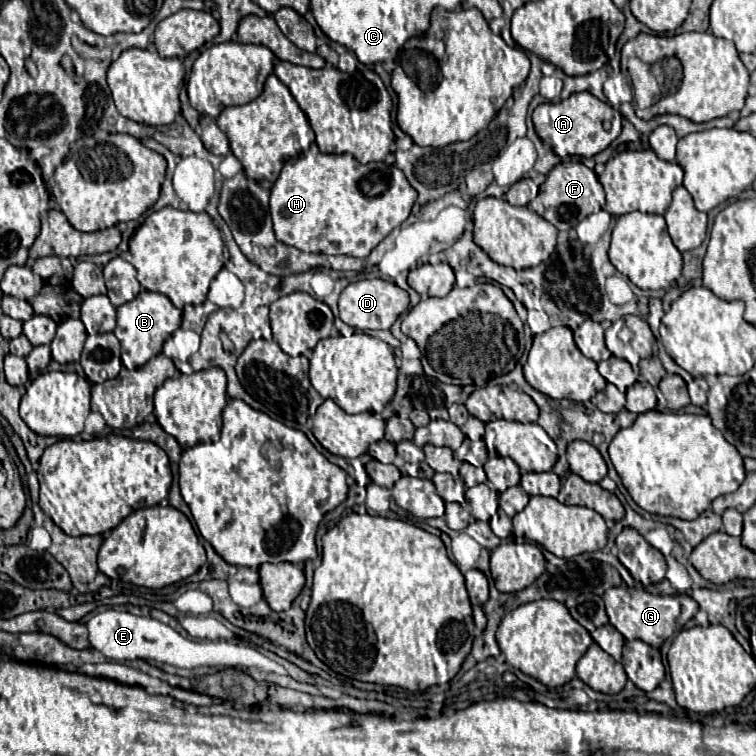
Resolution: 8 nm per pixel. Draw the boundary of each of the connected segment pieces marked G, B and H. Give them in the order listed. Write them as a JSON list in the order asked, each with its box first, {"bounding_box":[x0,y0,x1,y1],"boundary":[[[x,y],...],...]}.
[{"bounding_box":[603,588,699,648],"boundary":[[[609,588],[603,594],[603,602],[607,608],[609,622],[627,638],[627,640],[643,640],[645,644],[659,648],[669,636],[681,630],[699,610],[697,602],[687,594],[675,596],[655,596],[645,590],[635,588]]]},{"bounding_box":[113,290,181,370],"boundary":[[[141,290],[131,302],[117,308],[117,328],[113,334],[121,342],[121,360],[127,370],[139,368],[149,358],[157,356],[161,352],[161,344],[181,326],[181,310],[173,306],[173,302],[167,296],[161,296],[159,292]]]},{"bounding_box":[269,144,417,258],"boundary":[[[313,144],[307,152],[285,162],[277,182],[271,188],[269,212],[273,218],[275,238],[287,246],[293,246],[301,252],[319,252],[319,254],[345,254],[355,258],[367,258],[371,250],[401,222],[411,214],[411,206],[417,198],[417,192],[407,182],[405,174],[387,166],[385,162],[359,164],[351,154],[323,154]]]}]

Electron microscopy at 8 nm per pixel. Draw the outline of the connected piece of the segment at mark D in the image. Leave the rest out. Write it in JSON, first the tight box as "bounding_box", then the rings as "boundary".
{"bounding_box":[339,280,409,330],"boundary":[[[359,280],[349,284],[339,298],[339,318],[357,328],[357,330],[389,330],[391,324],[407,310],[409,306],[409,294],[405,290],[401,290],[395,282],[387,282],[387,280]]]}

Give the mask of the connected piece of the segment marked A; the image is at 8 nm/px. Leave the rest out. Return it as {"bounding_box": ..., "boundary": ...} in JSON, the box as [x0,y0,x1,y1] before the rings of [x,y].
{"bounding_box":[533,92,621,158],"boundary":[[[577,92],[557,104],[539,104],[533,110],[533,126],[539,138],[549,144],[557,156],[593,158],[621,134],[621,114],[615,112],[607,102],[595,98],[591,92]]]}

